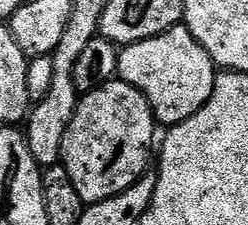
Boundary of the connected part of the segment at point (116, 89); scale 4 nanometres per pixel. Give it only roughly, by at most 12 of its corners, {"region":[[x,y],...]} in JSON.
{"region":[[117,77],[79,98],[60,163],[83,204],[147,174],[156,120]]}

